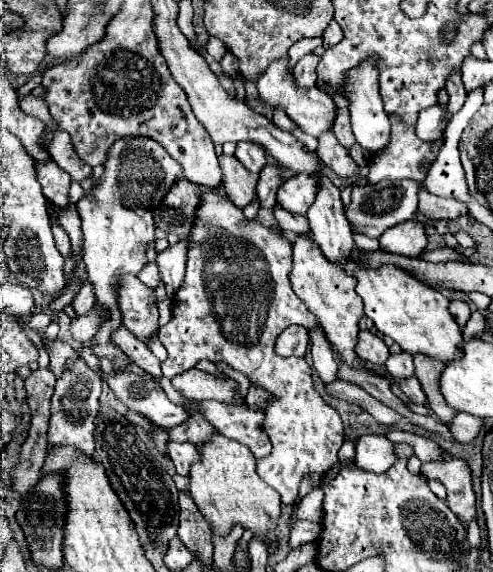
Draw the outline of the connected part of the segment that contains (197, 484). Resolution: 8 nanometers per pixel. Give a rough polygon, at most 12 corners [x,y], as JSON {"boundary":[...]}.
{"boundary":[[215,432],[191,466],[191,498],[219,536],[277,542],[281,496],[257,460]]}

